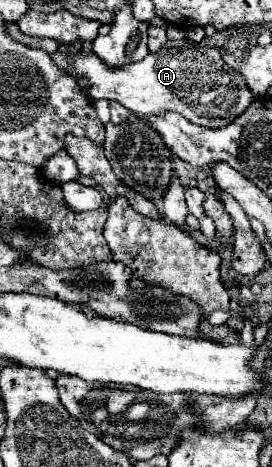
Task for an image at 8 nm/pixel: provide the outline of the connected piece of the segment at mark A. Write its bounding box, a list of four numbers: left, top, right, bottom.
[52,38,252,128]

